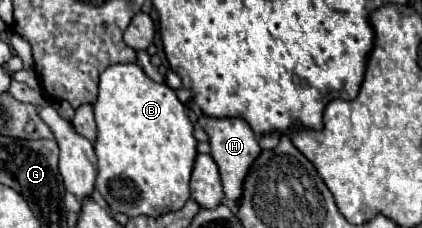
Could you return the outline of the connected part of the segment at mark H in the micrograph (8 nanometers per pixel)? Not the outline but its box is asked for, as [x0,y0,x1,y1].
[199,116,261,206]

